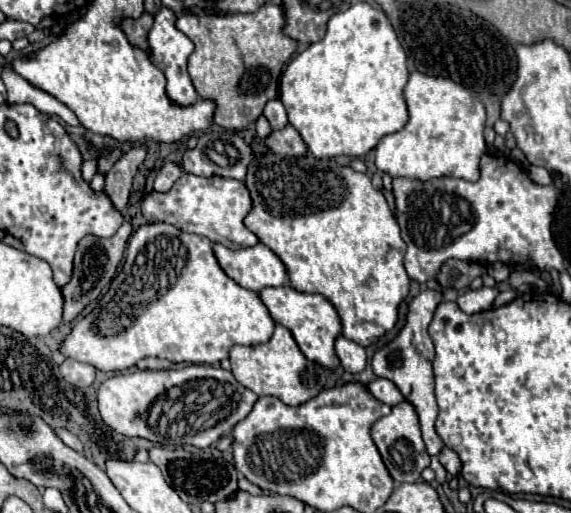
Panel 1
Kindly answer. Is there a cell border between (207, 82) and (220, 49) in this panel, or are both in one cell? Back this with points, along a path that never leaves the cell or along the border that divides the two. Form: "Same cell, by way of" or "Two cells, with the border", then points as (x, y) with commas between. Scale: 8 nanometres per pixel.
Same cell, by way of (213, 82)

